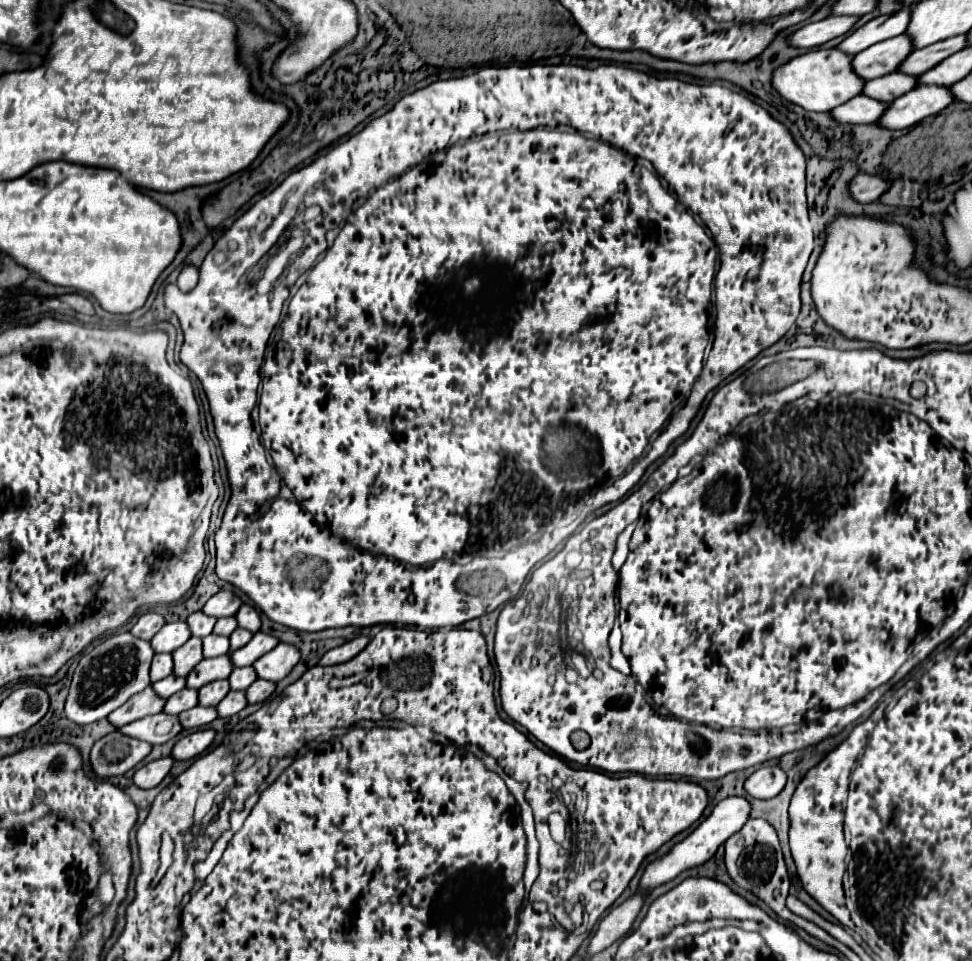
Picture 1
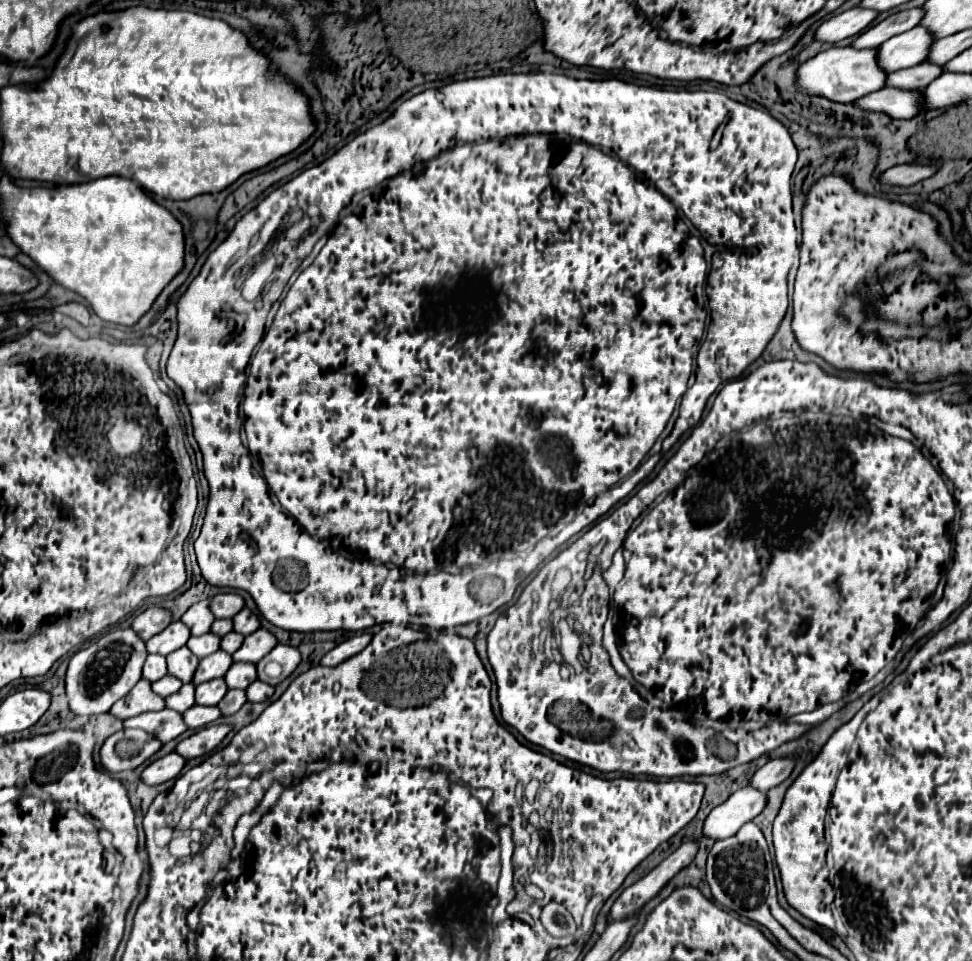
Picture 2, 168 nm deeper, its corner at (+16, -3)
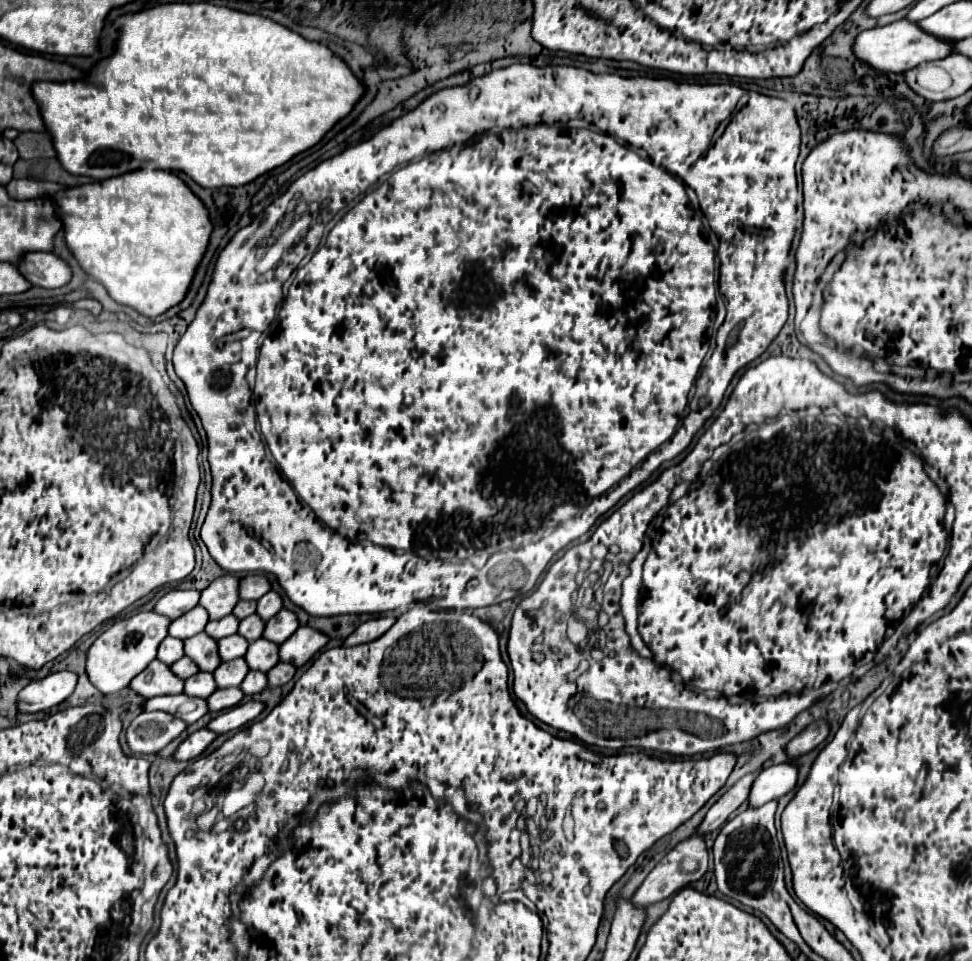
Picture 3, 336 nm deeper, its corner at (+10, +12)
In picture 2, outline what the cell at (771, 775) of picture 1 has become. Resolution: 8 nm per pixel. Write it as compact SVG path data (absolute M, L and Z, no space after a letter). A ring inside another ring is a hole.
M780 757L780 759L770 759L762 769L756 771L756 775L752 777L750 785L760 789L760 791L768 791L776 785L780 785L782 781L786 781L794 769L796 761L792 757Z

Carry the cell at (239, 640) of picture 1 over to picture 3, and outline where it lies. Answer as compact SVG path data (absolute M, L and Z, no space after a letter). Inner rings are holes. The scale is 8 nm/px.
M252 614L252 616L244 618L244 620L240 620L238 634L240 634L240 636L246 636L246 640L248 640L248 642L254 642L254 640L258 640L258 638L260 638L262 628L264 628L264 622L262 622L256 614Z

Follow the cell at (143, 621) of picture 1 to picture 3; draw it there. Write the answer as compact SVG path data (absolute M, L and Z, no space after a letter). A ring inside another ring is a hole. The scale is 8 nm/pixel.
M170 590L156 602L154 612L174 620L188 612L190 608L194 608L198 604L198 596L200 596L198 590Z

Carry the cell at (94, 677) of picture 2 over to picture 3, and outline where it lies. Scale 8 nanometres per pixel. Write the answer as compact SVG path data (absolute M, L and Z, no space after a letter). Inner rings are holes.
M140 612L132 618L116 620L106 632L102 632L86 652L86 674L94 688L102 694L114 694L124 690L130 680L156 658L158 644L168 636L168 624L170 620L166 620L166 616Z

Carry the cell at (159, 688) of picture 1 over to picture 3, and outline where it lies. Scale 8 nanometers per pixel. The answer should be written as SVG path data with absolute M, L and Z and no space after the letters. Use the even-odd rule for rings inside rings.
M182 656L178 662L174 662L174 664L170 666L170 670L172 670L178 678L186 680L186 678L190 678L192 674L198 672L198 666L196 666L188 656Z

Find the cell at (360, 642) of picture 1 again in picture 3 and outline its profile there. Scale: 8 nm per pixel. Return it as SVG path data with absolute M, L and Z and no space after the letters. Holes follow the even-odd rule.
M386 614L380 618L372 618L364 624L360 624L346 640L344 646L356 646L356 644L364 644L364 642L372 642L376 638L380 638L392 624L394 624L396 616L394 614Z

